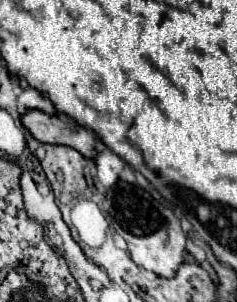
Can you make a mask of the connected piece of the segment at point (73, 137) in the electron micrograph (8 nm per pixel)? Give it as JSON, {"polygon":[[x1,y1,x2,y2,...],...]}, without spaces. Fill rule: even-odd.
{"polygon":[[27,111,23,115,23,125,31,131,31,135,41,143,55,143,67,145,77,149,83,157,95,159,97,157,97,135,85,127,65,121,59,115,47,115,43,111]]}

